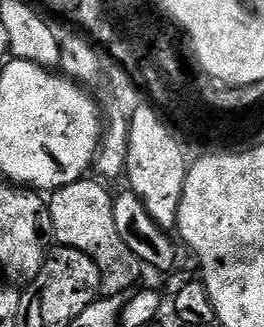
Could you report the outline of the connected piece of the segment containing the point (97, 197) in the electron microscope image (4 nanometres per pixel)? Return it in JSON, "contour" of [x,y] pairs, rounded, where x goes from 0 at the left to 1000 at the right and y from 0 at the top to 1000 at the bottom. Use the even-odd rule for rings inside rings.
{"contour":[[[337,547],[269,557],[182,602],[201,731],[227,755],[280,758],[330,777],[367,817],[379,890],[402,905],[458,905],[508,878],[500,869],[542,835],[542,810],[496,765],[481,765],[466,728],[451,728],[451,703],[436,703],[432,590],[409,587],[379,547]]]}

